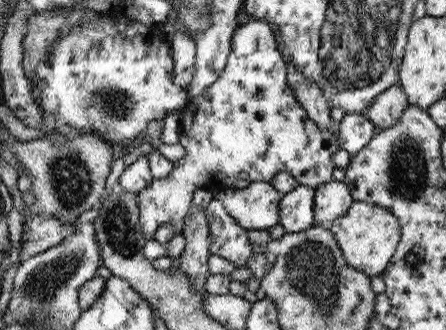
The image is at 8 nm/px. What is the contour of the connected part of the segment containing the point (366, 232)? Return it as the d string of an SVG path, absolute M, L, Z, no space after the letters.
M353 201L353 207L345 216L333 220L331 232L337 237L338 245L345 255L345 260L354 269L361 269L369 276L380 277L390 266L398 244L401 230L396 216L386 208L364 201Z

